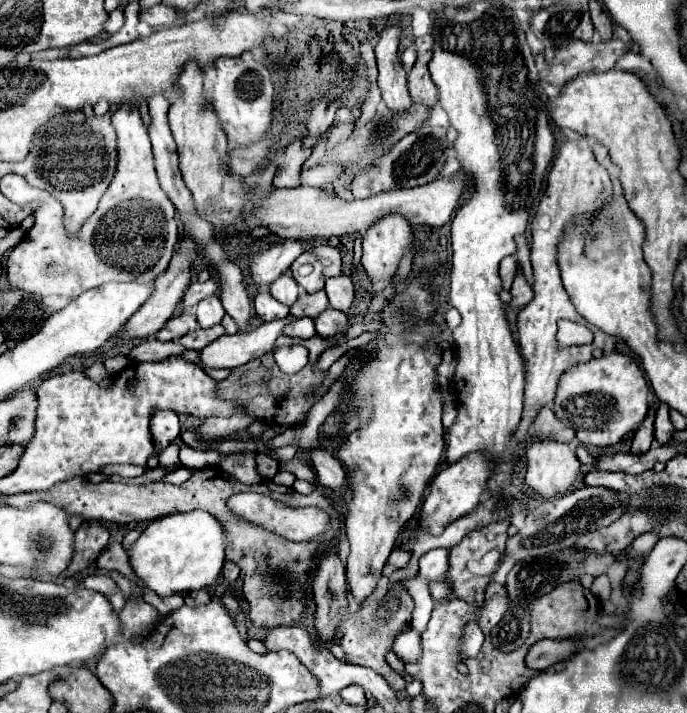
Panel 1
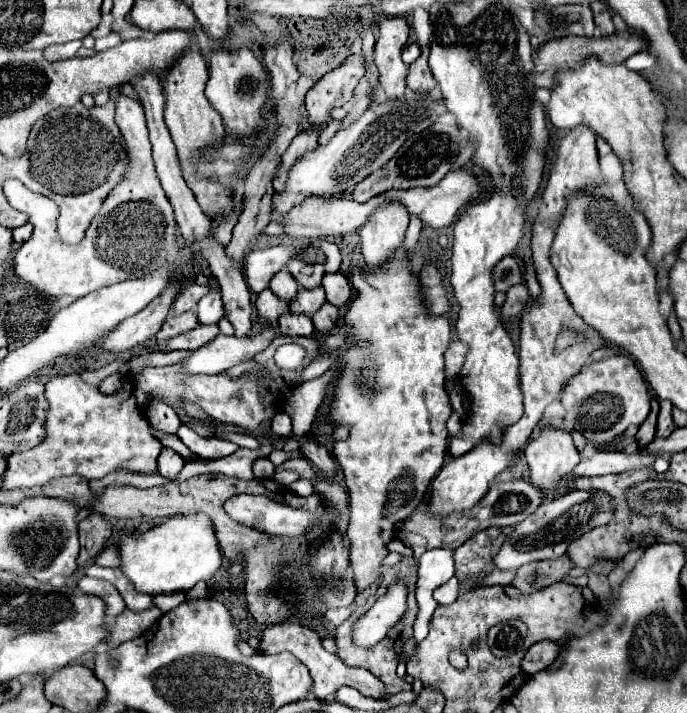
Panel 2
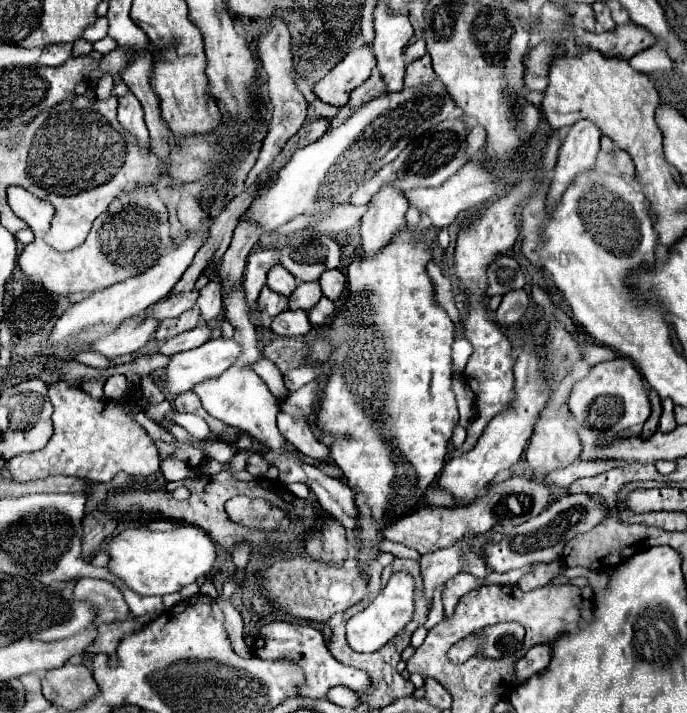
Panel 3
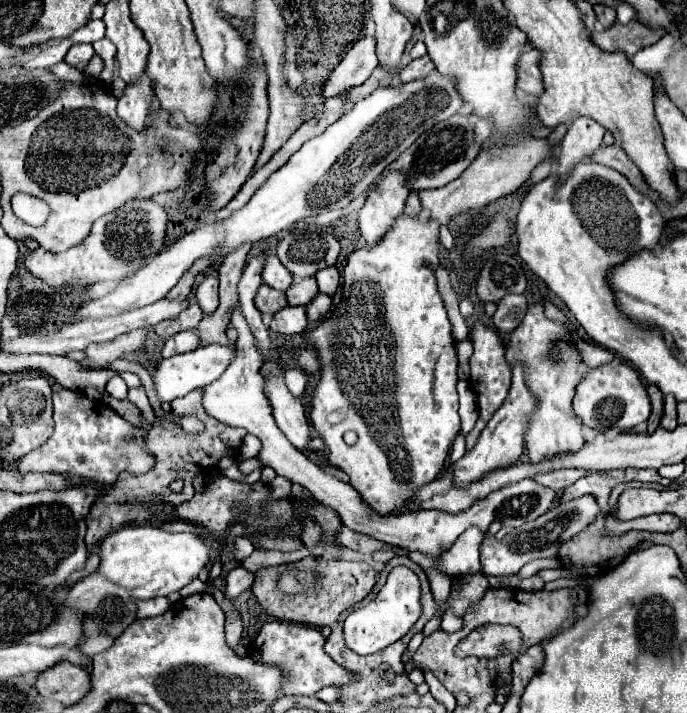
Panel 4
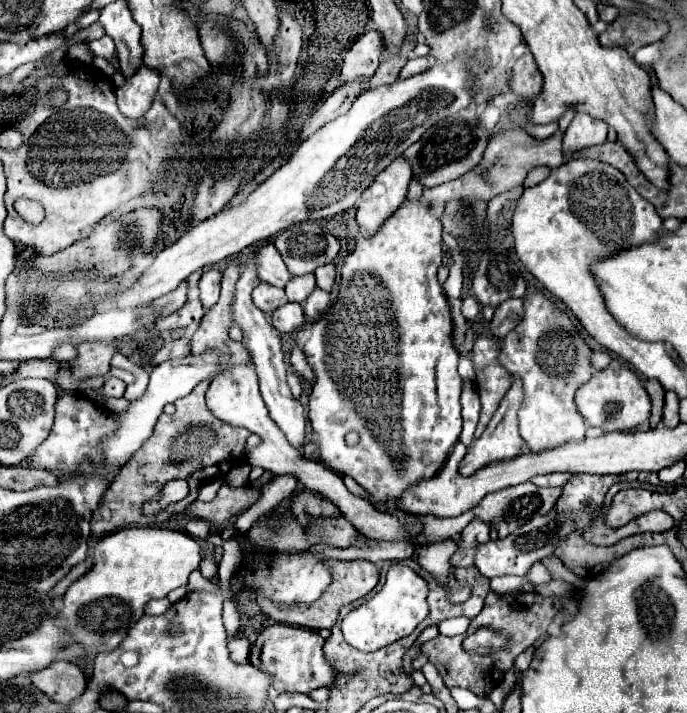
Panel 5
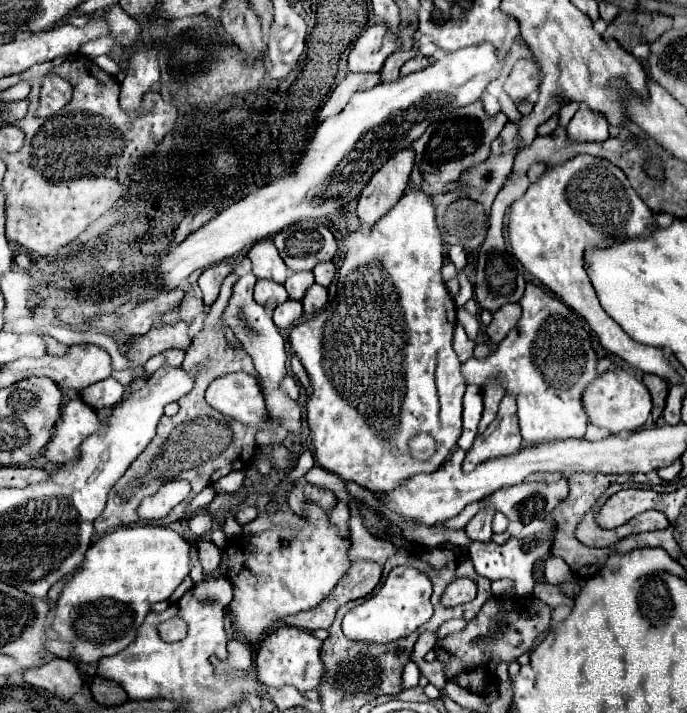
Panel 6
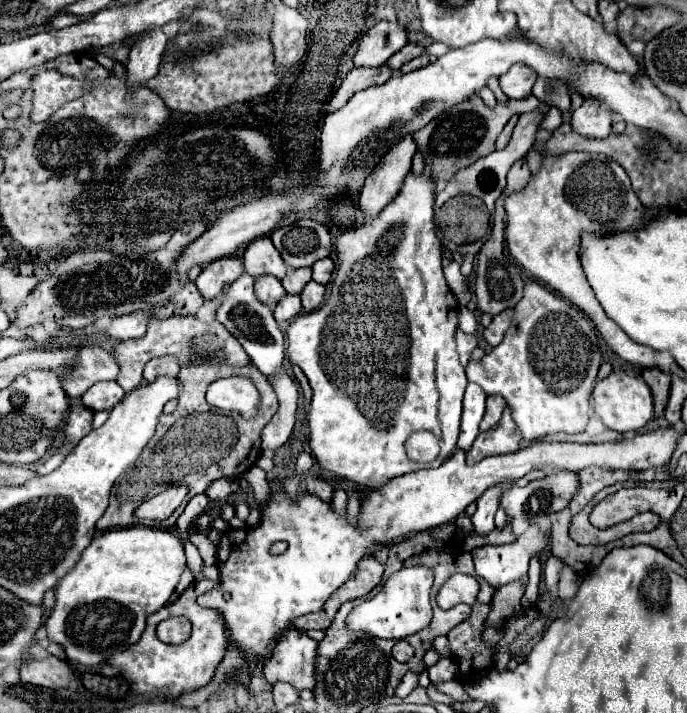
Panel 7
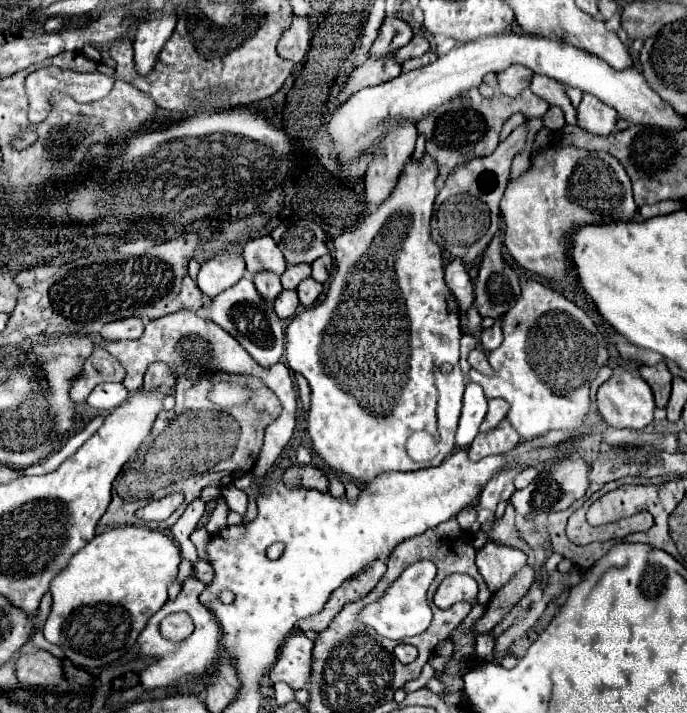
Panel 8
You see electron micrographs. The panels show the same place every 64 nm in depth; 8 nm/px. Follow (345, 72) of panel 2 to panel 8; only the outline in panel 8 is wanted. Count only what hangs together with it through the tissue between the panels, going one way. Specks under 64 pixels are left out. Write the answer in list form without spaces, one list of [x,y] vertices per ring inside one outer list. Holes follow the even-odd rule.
[[[390,16],[390,18],[384,20],[384,24],[380,28],[380,34],[370,48],[370,54],[394,52],[394,50],[402,48],[404,44],[408,44],[412,40],[412,36],[414,36],[414,32],[412,32],[408,22]]]

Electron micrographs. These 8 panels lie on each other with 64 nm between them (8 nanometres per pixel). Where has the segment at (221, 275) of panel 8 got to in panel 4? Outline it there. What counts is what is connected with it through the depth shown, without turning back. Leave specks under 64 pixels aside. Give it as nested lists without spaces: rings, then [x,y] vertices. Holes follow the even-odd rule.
[[[206,276],[204,282],[196,290],[198,304],[206,314],[214,312],[218,306],[218,278],[216,276]]]

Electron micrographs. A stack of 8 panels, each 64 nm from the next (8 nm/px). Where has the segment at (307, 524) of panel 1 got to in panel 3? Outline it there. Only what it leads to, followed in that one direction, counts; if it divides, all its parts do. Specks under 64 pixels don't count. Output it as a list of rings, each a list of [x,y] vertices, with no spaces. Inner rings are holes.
[[[236,496],[226,502],[226,512],[234,522],[242,522],[248,528],[288,530],[290,526],[288,516],[280,508],[270,506],[268,502],[256,498]]]

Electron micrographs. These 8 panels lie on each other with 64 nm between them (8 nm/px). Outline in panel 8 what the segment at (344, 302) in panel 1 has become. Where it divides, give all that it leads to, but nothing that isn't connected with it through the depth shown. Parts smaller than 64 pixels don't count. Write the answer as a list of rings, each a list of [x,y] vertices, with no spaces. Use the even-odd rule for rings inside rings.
[[[322,256],[320,260],[312,262],[312,278],[318,282],[326,282],[328,274],[332,268],[332,258],[330,256]]]

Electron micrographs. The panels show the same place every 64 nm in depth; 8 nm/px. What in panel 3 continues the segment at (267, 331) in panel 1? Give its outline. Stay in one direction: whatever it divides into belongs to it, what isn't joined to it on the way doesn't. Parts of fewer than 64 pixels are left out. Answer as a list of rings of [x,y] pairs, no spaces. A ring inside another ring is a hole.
[[[228,338],[208,340],[208,344],[202,344],[200,348],[174,354],[174,356],[170,358],[168,366],[164,368],[166,374],[164,374],[162,380],[160,380],[160,388],[164,390],[164,394],[170,394],[170,396],[184,394],[184,392],[192,390],[196,384],[220,376],[224,370],[228,370],[228,368],[236,362],[238,356],[240,356],[240,346],[238,346],[234,340],[228,340]]]

